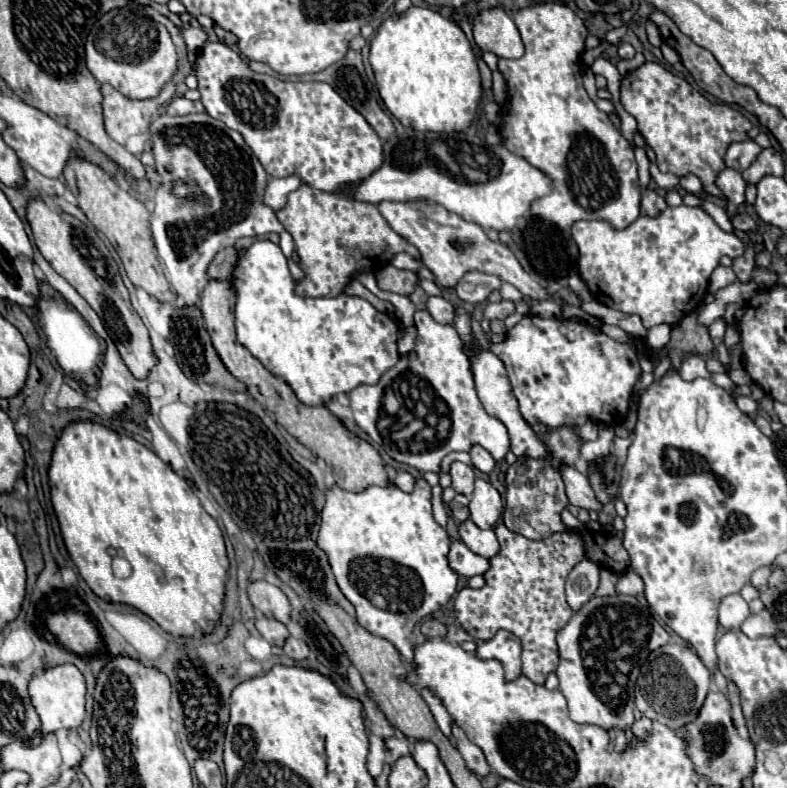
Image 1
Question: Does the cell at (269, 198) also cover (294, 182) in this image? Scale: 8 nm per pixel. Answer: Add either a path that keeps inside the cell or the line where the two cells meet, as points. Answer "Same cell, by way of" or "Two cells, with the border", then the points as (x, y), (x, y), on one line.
Same cell, by way of (277, 195)

